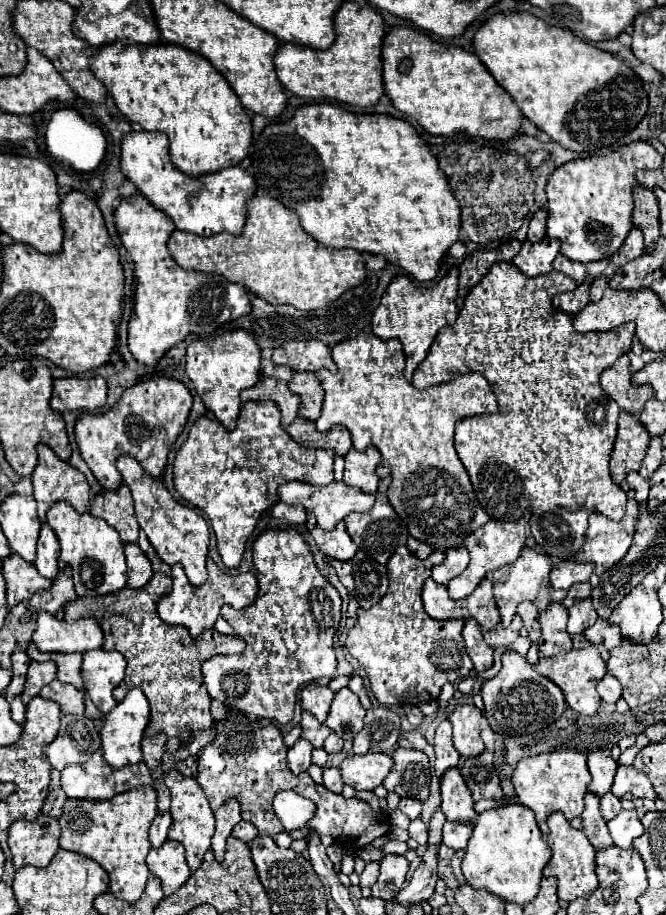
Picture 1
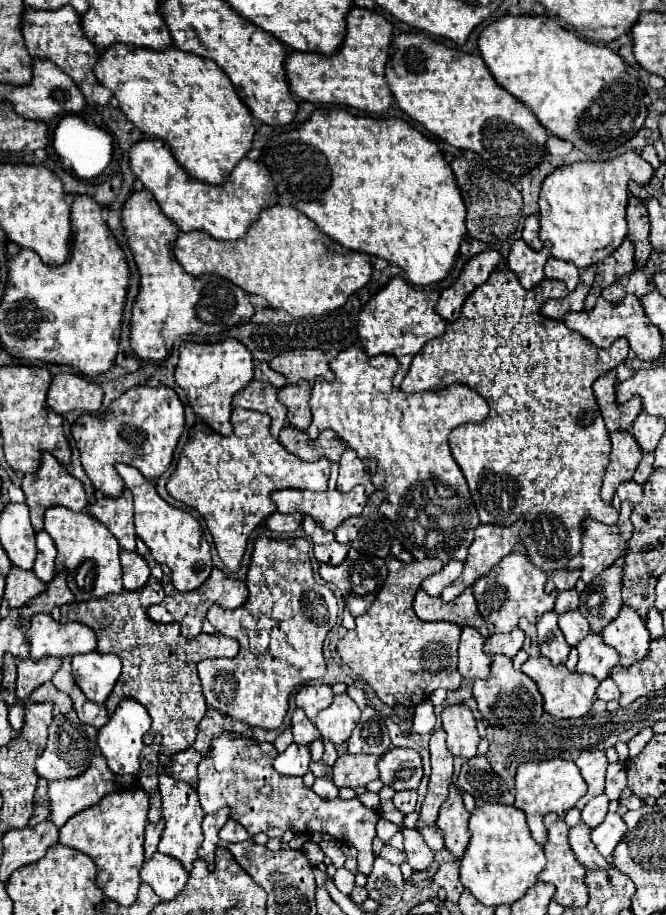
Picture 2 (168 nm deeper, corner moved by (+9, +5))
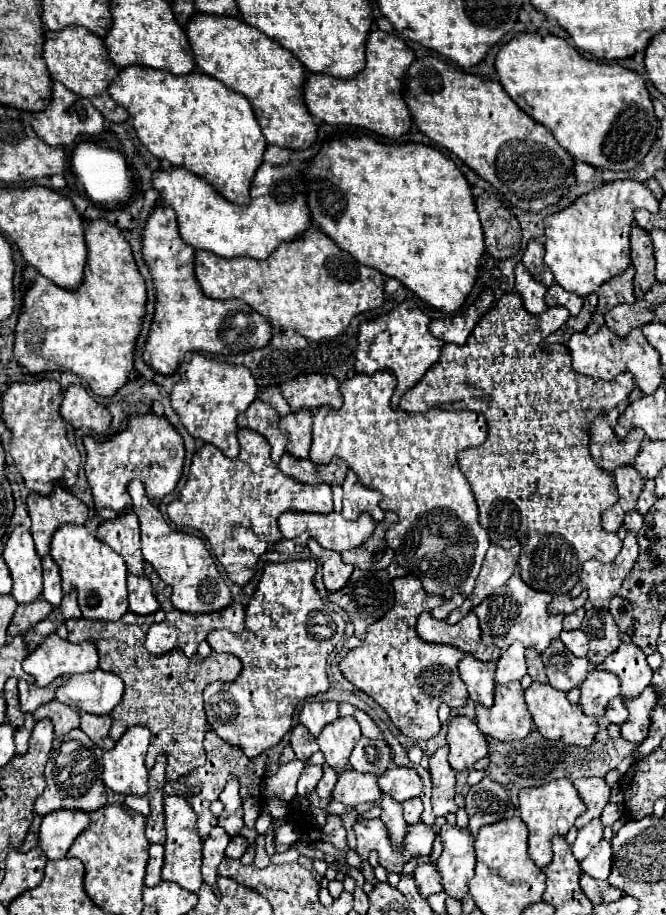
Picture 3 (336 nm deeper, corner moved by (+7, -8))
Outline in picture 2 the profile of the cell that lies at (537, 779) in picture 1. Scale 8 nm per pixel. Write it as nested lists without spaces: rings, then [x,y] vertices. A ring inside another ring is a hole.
[[[554,758],[554,760],[544,760],[544,762],[526,762],[526,764],[518,766],[514,790],[516,790],[514,806],[526,812],[526,820],[528,820],[532,838],[538,844],[544,844],[546,842],[546,828],[542,824],[544,814],[556,812],[560,818],[564,818],[566,812],[570,808],[574,808],[576,802],[584,796],[586,782],[580,776],[580,770],[572,760]]]

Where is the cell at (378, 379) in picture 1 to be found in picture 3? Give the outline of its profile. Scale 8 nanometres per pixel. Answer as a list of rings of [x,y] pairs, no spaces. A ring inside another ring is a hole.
[[[388,371],[376,375],[354,375],[352,379],[340,383],[340,393],[344,397],[342,409],[334,411],[330,407],[320,407],[314,415],[310,461],[326,465],[332,457],[344,459],[364,487],[382,493],[384,499],[380,501],[380,507],[398,515],[398,525],[386,531],[386,543],[396,551],[398,565],[408,569],[410,575],[416,575],[424,589],[432,595],[450,599],[452,595],[460,593],[468,597],[476,585],[490,539],[478,523],[478,507],[470,483],[458,467],[458,453],[486,441],[486,419],[482,413],[474,411],[432,409],[420,415],[392,411],[390,397],[394,387],[396,377]]]

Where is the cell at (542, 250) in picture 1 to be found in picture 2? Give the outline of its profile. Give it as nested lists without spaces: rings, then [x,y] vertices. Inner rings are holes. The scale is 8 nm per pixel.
[[[516,240],[508,254],[508,268],[516,272],[524,288],[534,288],[544,278],[544,264],[548,256],[550,256],[550,250],[546,248],[546,244],[542,250],[530,250],[526,242]]]

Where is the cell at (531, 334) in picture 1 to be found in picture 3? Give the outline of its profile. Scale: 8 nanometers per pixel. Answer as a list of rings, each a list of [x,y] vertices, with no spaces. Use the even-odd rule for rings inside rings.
[[[506,293],[482,319],[480,323],[474,327],[472,335],[468,337],[468,341],[464,345],[444,345],[442,351],[440,351],[440,359],[438,363],[434,363],[426,375],[410,389],[402,395],[402,401],[400,401],[400,409],[406,411],[406,413],[426,413],[430,409],[472,409],[472,411],[478,411],[486,417],[486,423],[488,423],[488,429],[490,429],[490,435],[488,439],[484,441],[484,445],[480,447],[472,447],[472,449],[466,449],[464,453],[460,453],[460,459],[458,459],[458,465],[462,469],[462,473],[466,475],[466,479],[470,481],[472,485],[472,491],[474,491],[474,497],[476,497],[476,503],[478,503],[478,511],[480,511],[480,525],[488,531],[490,535],[490,541],[494,545],[500,545],[500,547],[514,547],[518,545],[520,539],[524,539],[520,545],[522,545],[522,553],[520,553],[520,577],[524,579],[524,583],[536,591],[546,591],[546,593],[554,593],[554,595],[560,595],[560,593],[568,593],[580,579],[580,571],[582,571],[582,565],[588,561],[588,559],[598,559],[600,563],[612,563],[622,547],[622,541],[616,533],[606,533],[602,529],[602,523],[600,523],[600,515],[602,511],[606,511],[608,507],[612,507],[612,503],[616,503],[618,499],[618,491],[616,491],[616,485],[614,485],[614,477],[606,471],[602,471],[590,457],[590,451],[588,451],[588,443],[590,443],[590,425],[592,421],[598,417],[598,415],[606,415],[610,413],[614,407],[620,405],[620,401],[628,399],[630,391],[634,389],[634,379],[630,373],[624,373],[624,375],[618,375],[614,381],[602,381],[602,379],[592,379],[592,377],[584,377],[584,375],[578,375],[574,369],[572,369],[572,361],[570,361],[570,355],[564,355],[564,353],[556,353],[556,351],[548,351],[542,347],[542,339],[546,339],[548,335],[552,335],[554,331],[558,331],[566,321],[568,321],[570,313],[568,309],[564,307],[550,307],[546,309],[542,315],[530,315],[524,305],[522,305],[522,299],[518,293]]]

